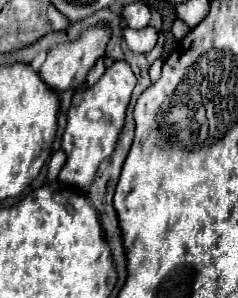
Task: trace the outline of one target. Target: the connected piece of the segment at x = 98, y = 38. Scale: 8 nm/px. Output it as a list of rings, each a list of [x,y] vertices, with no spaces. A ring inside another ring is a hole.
[[[96,26],[96,28],[84,30],[82,36],[78,40],[74,40],[74,42],[64,42],[64,44],[52,46],[48,50],[46,62],[38,70],[38,76],[44,80],[46,86],[56,88],[56,92],[80,88],[84,84],[84,80],[86,80],[86,74],[94,66],[94,60],[98,60],[100,56],[104,56],[108,40],[110,40],[110,30],[106,26]]]

